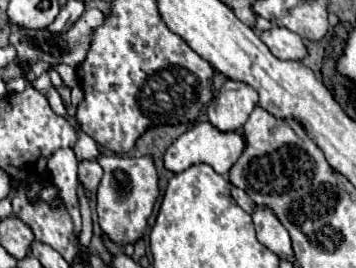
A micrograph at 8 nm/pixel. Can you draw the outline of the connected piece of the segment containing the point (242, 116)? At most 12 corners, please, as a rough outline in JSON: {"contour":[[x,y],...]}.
{"contour":[[227,81],[207,107],[219,131],[239,131],[257,107],[257,91]]}

